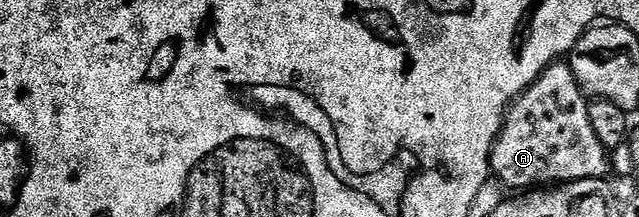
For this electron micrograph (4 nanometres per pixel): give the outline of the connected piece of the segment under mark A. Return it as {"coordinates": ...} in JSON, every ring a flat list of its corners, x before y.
{"coordinates":[[568,60,548,65,537,82,509,106,489,160,492,176,506,190,517,189,513,191,608,178,611,153,599,143,591,128,588,106]]}

